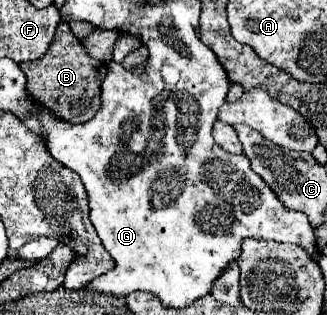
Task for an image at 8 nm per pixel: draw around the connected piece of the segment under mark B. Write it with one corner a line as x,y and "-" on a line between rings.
66,21
58,23
56,35
50,43
50,49
36,61
26,61
20,65
26,75
28,97
40,107
48,109
54,117
68,123
86,123
100,109
100,85
106,75
106,63
94,61
74,37

